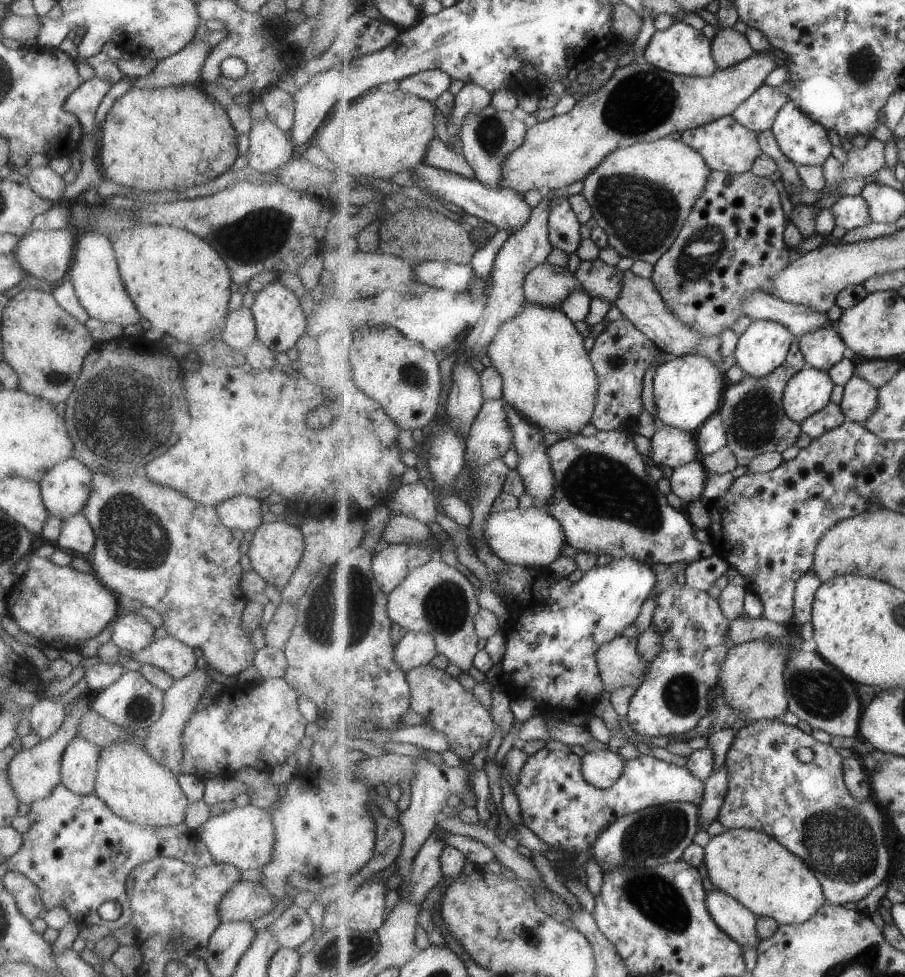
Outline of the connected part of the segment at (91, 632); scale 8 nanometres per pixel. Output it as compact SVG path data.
M31 552L25 556L27 571L6 592L8 615L21 630L54 651L77 651L82 641L97 636L119 612L117 597L95 573L82 573L71 565L56 565Z

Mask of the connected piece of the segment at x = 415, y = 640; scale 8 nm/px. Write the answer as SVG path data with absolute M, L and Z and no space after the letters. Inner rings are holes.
M409 631L406 637L396 644L396 659L408 673L414 668L428 665L438 651L435 637L431 633Z

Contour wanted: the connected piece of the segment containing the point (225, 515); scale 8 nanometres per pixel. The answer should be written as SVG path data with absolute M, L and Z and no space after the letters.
M237 495L215 505L219 520L228 529L252 530L263 521L260 501L247 495Z

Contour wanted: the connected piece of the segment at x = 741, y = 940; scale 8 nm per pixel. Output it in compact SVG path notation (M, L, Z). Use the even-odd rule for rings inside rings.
M714 888L708 892L707 904L718 925L740 945L757 948L763 942L762 938L758 935L756 927L758 916L754 912L751 912L744 904L741 904L736 898L733 898L733 896L722 890Z

